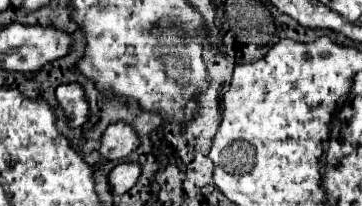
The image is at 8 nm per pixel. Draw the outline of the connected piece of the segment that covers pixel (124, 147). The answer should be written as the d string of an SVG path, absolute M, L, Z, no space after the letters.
M120 121L120 123L110 125L104 131L98 153L108 161L118 161L118 159L130 155L138 145L140 145L140 141L138 141L138 135L134 133L134 129Z

